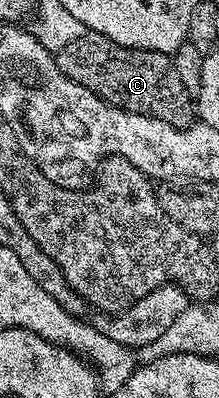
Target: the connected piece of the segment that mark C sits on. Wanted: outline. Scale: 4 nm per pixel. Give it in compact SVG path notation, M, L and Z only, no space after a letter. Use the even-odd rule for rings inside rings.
M86 30L83 37L75 37L71 45L63 45L61 51L56 52L57 68L71 81L91 89L103 101L115 105L124 111L139 113L147 117L155 117L159 121L167 121L172 127L188 127L195 115L195 103L191 94L179 81L175 71L172 55L164 55L158 51L144 51L134 47L124 47L99 33Z

